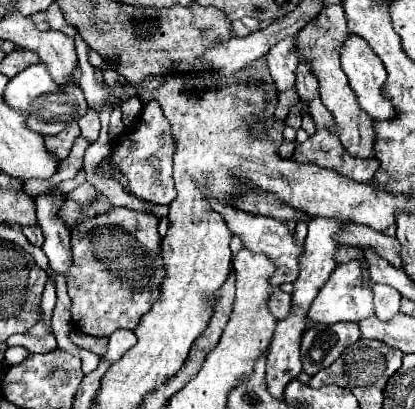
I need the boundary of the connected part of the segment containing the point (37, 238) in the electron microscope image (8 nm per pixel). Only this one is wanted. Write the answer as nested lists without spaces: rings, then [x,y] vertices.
[[[27,226],[27,228],[23,228],[23,234],[27,236],[27,240],[33,246],[41,246],[43,244],[43,234],[41,234],[41,228],[39,226]]]

